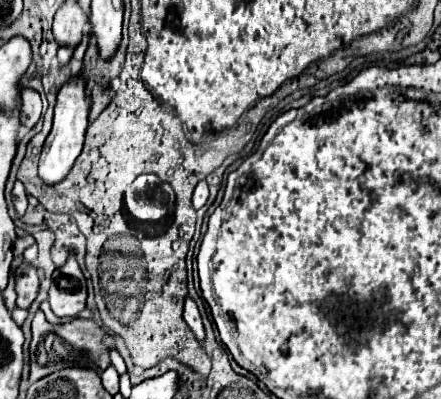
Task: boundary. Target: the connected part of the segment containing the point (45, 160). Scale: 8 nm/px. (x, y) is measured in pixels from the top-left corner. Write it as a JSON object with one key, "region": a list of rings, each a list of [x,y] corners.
{"region":[[[73,76],[67,84],[57,94],[57,104],[55,104],[55,118],[53,118],[53,128],[43,144],[41,150],[41,160],[39,160],[39,178],[53,186],[61,182],[69,170],[73,168],[73,162],[77,160],[81,146],[83,146],[83,136],[87,130],[87,116],[89,116],[89,104],[85,102],[85,82],[81,76]]]}

